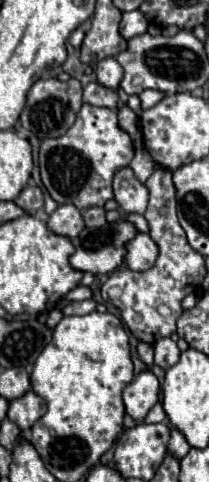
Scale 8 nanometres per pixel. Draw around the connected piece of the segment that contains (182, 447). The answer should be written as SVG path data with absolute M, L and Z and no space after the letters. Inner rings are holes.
M171 426L171 440L169 440L169 452L171 454L175 454L177 458L183 458L187 452L189 452L189 444L187 444L187 440L185 440L185 436L175 428L175 426Z

